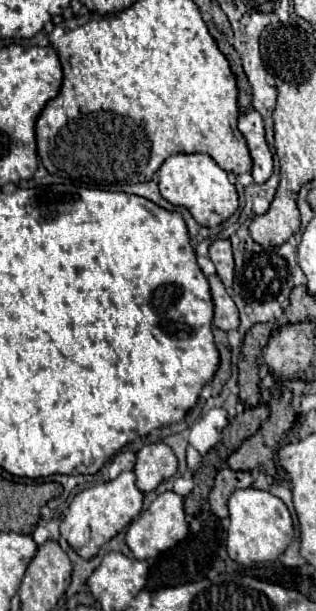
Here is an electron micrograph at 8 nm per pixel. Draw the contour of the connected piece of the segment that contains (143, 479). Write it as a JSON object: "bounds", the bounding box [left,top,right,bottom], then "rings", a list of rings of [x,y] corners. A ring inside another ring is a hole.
{"bounds":[133,441,177,493],"rings":[[[157,441],[137,453],[133,471],[137,475],[137,487],[147,493],[177,473],[177,457],[165,441]]]}

